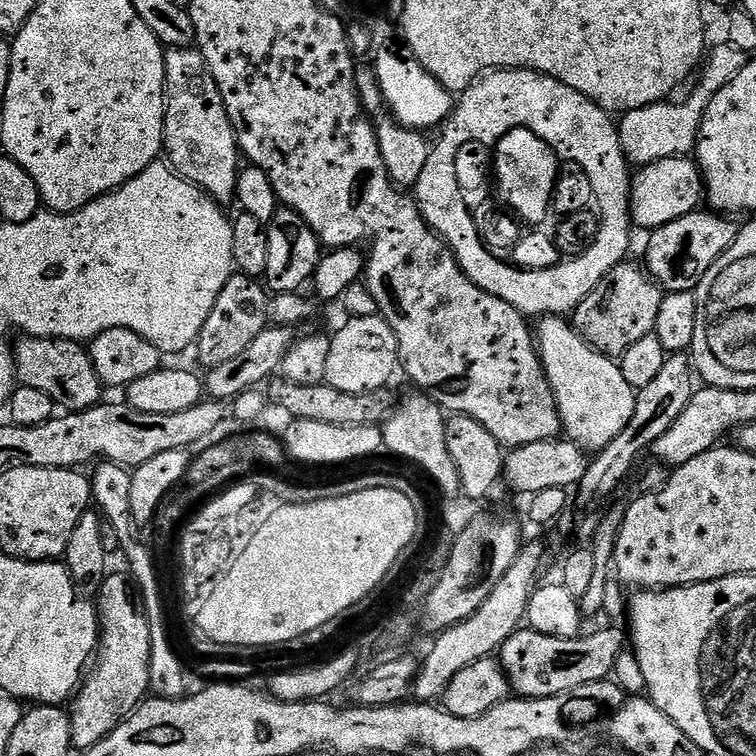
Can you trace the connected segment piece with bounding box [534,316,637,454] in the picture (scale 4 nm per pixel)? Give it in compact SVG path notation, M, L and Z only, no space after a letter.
M546 316L535 325L536 350L544 367L546 378L556 395L562 432L585 453L602 451L634 418L637 389L626 382L619 363L611 356L603 356L581 338L567 319Z

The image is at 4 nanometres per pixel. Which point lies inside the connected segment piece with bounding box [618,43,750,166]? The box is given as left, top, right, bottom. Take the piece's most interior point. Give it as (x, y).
(664, 130)

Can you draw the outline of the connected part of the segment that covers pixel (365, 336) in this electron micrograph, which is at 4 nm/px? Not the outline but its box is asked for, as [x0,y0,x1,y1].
[324,314,398,394]

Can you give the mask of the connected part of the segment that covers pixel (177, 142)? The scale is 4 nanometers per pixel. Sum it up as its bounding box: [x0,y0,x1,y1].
[164,48,242,205]

